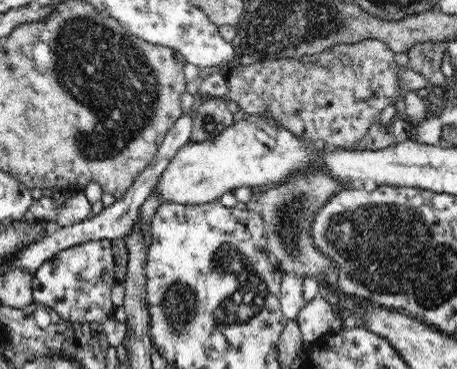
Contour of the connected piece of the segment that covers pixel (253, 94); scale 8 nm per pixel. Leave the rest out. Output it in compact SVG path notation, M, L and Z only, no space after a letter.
M365 38L360 40L360 42L340 43L329 46L326 50L319 52L317 61L314 63L302 63L298 59L287 60L284 58L270 61L255 61L247 66L235 66L227 74L225 74L225 77L230 91L228 98L232 102L236 102L236 104L238 104L238 106L240 106L240 108L250 116L269 116L272 120L275 120L275 122L277 122L280 126L288 130L288 132L295 134L298 138L305 139L309 142L320 142L322 144L352 150L356 148L356 144L358 144L358 142L360 142L360 140L368 134L370 126L374 124L374 120L376 120L376 118L379 118L380 112L382 112L386 106L394 105L397 100L400 100L400 98L402 98L402 100L406 103L407 112L409 113L411 120L413 120L411 124L418 124L420 120L423 120L426 105L422 102L418 90L410 89L409 91L406 90L405 92L402 92L400 80L398 79L400 78L400 67L401 66L398 65L398 62L396 61L396 53L392 50L392 47L388 46L384 43L384 41L378 38Z

